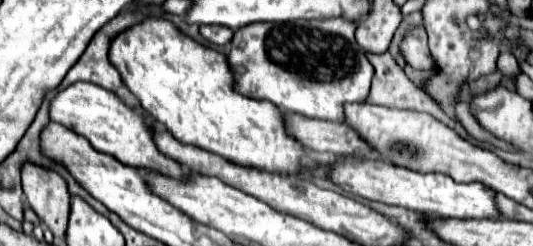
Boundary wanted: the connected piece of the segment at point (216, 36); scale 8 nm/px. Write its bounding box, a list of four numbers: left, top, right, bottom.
[200,25,234,45]

